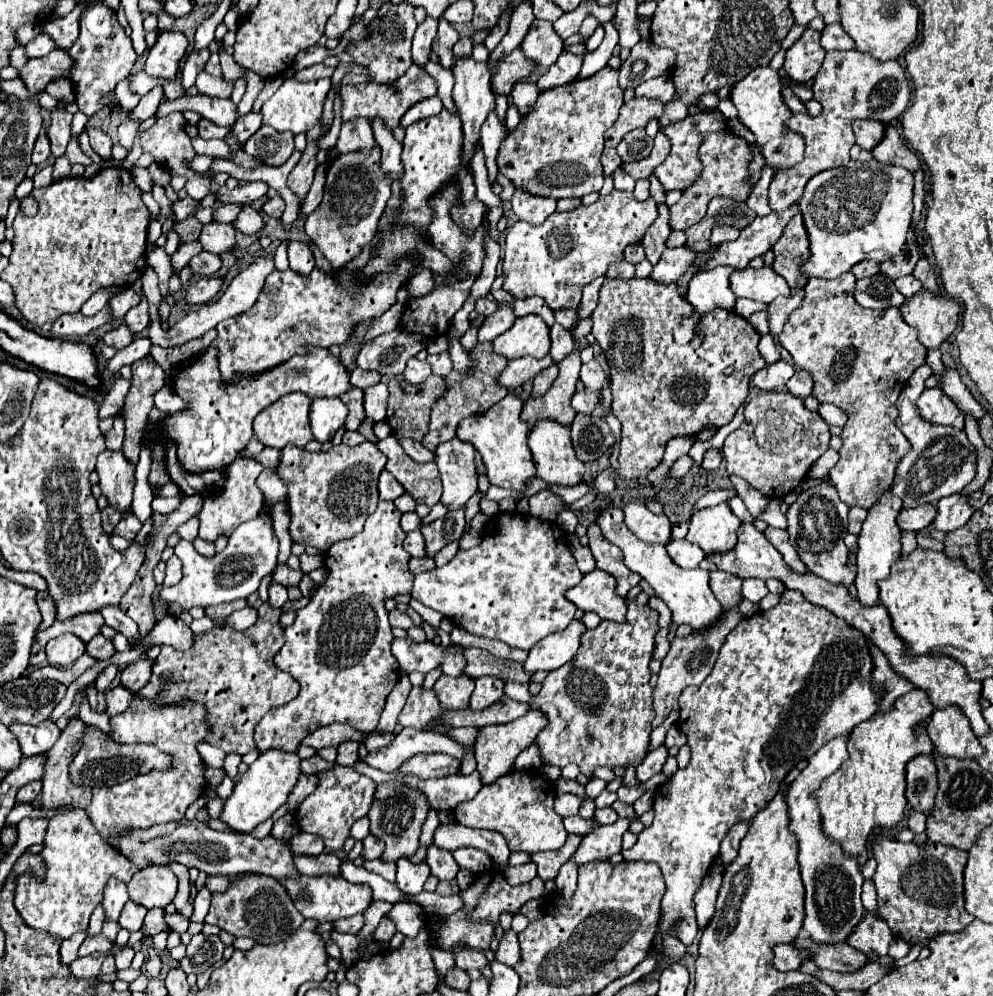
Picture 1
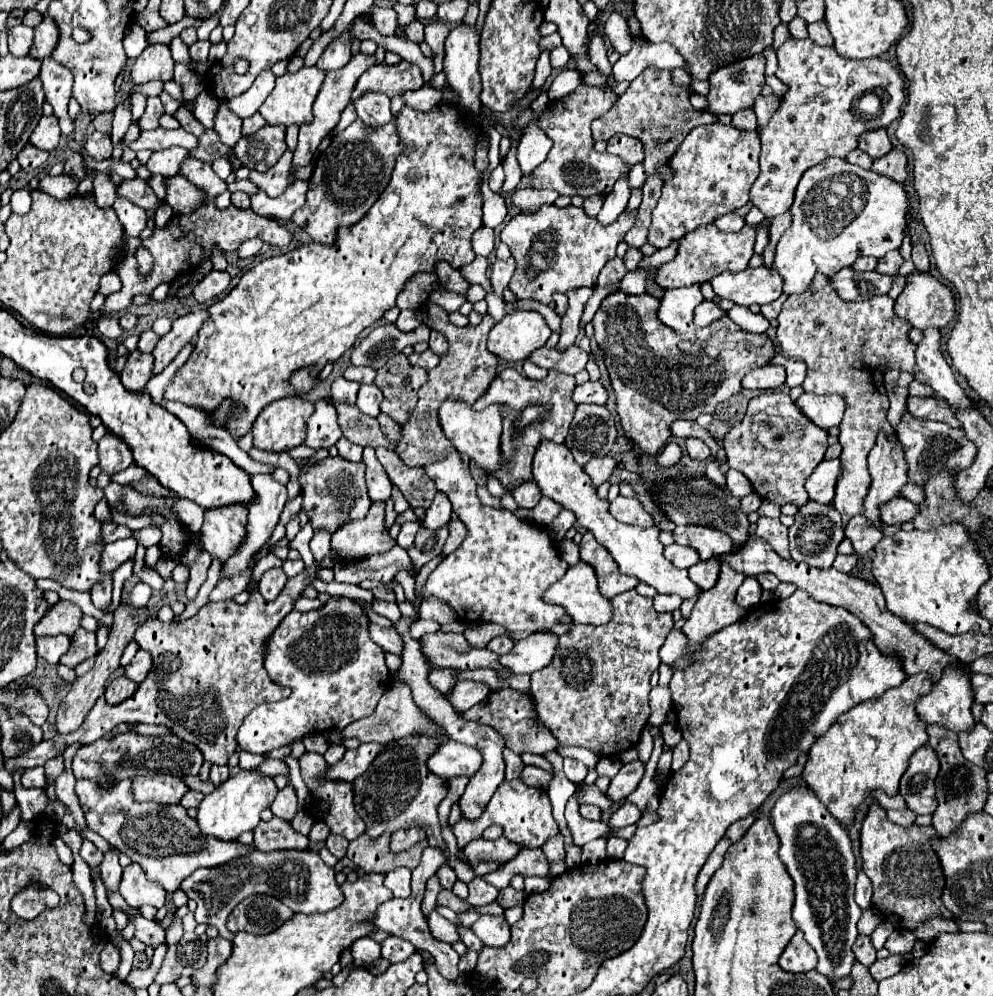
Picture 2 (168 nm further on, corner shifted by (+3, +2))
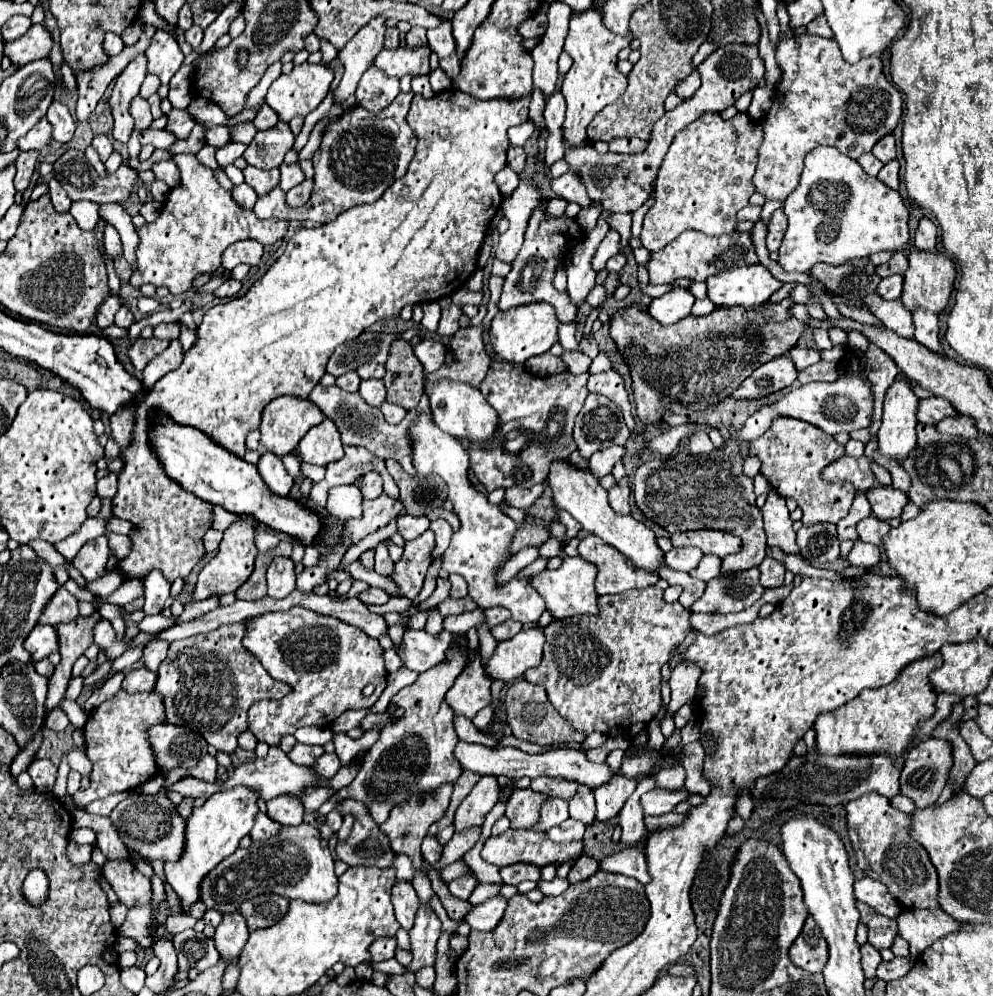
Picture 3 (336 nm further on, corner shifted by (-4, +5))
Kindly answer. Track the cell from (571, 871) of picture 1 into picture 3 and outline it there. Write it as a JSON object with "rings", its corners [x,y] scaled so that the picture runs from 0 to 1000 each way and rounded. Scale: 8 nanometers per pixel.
{"rings":[[[572,821],[570,825],[566,825],[564,829],[558,829],[552,833],[552,841],[558,845],[578,845],[578,843],[586,843],[588,839],[588,827]]]}

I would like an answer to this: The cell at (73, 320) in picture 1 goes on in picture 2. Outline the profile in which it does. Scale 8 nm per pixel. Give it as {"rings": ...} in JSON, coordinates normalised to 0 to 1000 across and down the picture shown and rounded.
{"rings":[[[188,158],[180,170],[180,174],[192,182],[198,190],[202,190],[206,194],[204,204],[190,216],[174,216],[172,222],[168,224],[168,228],[160,230],[154,228],[154,236],[150,240],[144,240],[144,248],[152,254],[154,258],[154,270],[148,276],[140,274],[140,266],[136,258],[124,258],[118,266],[116,266],[116,274],[122,278],[124,288],[118,294],[112,294],[104,306],[104,314],[120,314],[124,310],[128,310],[132,306],[132,300],[140,294],[152,296],[154,290],[162,284],[172,284],[176,282],[178,276],[188,274],[188,266],[192,270],[198,270],[206,260],[212,260],[215,250],[219,248],[223,254],[233,254],[237,252],[245,242],[261,238],[267,244],[279,246],[283,250],[289,250],[293,244],[293,234],[281,226],[279,222],[273,222],[269,218],[257,216],[253,210],[245,212],[245,210],[237,210],[237,208],[229,208],[229,210],[219,210],[217,208],[217,198],[229,191],[229,185],[222,180],[215,170],[204,164],[198,162],[194,158]]]}

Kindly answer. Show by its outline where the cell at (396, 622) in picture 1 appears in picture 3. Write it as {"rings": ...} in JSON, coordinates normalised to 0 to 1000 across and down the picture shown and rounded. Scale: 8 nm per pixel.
{"rings":[[[371,590],[369,594],[363,596],[363,602],[369,606],[389,606],[393,602],[393,598],[383,590]]]}

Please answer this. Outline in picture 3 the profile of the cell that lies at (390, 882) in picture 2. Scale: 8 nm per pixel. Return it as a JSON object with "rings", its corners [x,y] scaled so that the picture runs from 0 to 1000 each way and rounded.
{"rings":[[[399,884],[397,892],[395,892],[395,908],[397,908],[397,916],[399,916],[403,930],[407,934],[413,934],[417,930],[417,922],[419,922],[421,910],[423,910],[417,890],[413,886]]]}

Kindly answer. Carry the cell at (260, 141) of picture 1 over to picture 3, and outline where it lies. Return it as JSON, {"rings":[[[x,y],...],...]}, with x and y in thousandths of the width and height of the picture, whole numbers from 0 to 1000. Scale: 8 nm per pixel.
{"rings":[[[280,122],[278,127],[260,133],[256,137],[256,141],[250,145],[246,153],[246,161],[262,171],[274,171],[284,165],[286,155],[294,147],[296,147],[296,135],[292,133],[288,122]]]}

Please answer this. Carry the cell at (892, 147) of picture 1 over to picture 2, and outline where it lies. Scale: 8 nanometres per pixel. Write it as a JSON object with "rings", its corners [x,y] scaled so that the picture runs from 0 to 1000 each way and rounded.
{"rings":[[[899,150],[897,154],[893,154],[887,160],[881,160],[877,170],[881,174],[885,174],[885,176],[891,176],[891,178],[903,182],[903,184],[905,182],[911,182],[913,180],[913,174],[915,174],[913,172],[913,158],[907,152],[903,152],[903,150]]]}

